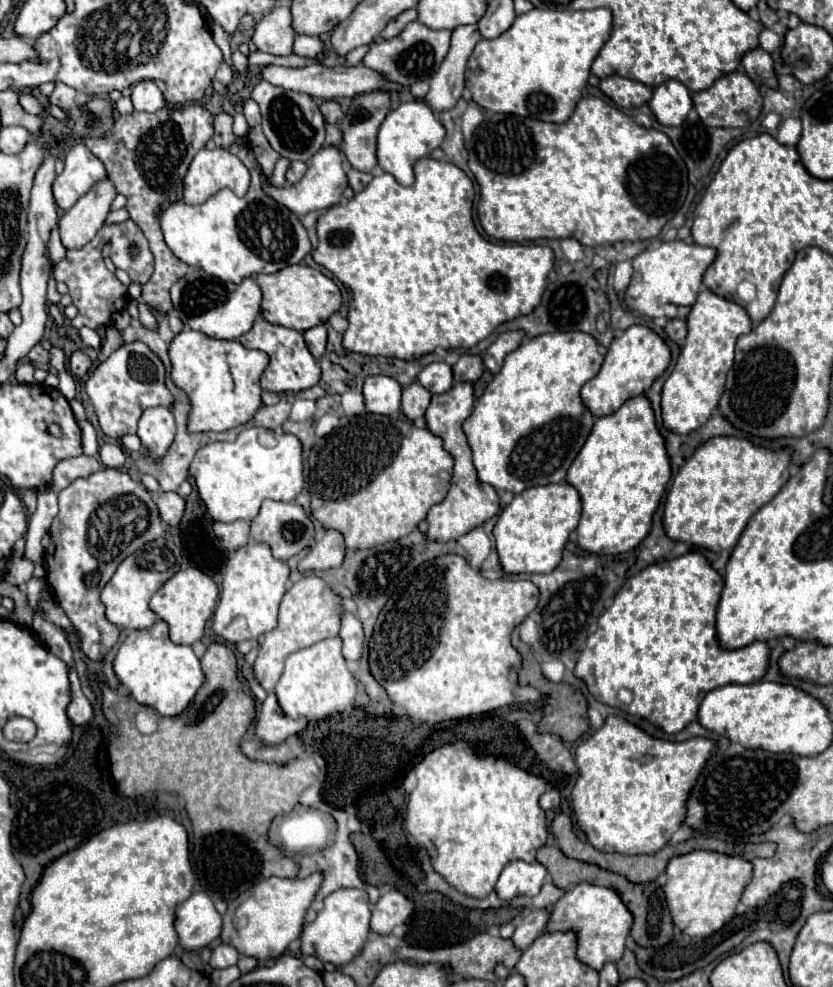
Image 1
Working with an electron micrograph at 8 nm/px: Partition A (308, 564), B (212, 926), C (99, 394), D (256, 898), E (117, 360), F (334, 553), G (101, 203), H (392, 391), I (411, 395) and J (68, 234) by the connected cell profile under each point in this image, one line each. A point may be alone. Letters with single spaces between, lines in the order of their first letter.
A F
B
C E
D
G J
H
I

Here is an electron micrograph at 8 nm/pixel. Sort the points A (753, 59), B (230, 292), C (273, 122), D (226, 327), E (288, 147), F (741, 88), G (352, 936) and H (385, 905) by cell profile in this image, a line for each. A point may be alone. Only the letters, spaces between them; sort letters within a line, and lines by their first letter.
A
B D
C E
F
G
H

